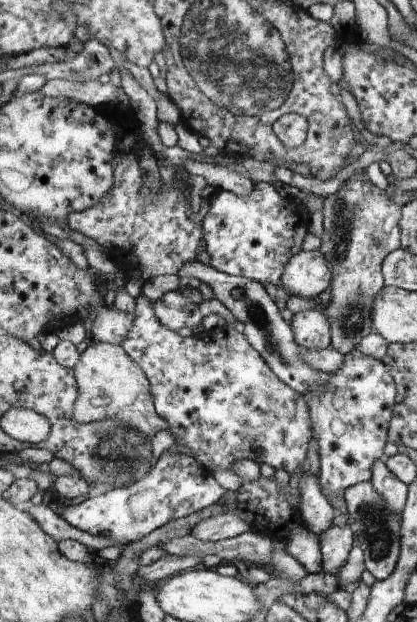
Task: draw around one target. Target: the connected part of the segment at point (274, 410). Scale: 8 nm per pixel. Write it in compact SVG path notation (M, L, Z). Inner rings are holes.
M141 295L136 298L134 314L135 321L122 345L148 374L157 413L170 423L170 431L176 442L189 446L211 473L217 468L231 468L237 460L247 458L260 464L268 463L289 474L299 474L302 477L299 483L302 494L301 513L309 531L319 536L331 528L337 512L321 493L320 478L302 471L310 441L314 437L304 395L289 387L248 340L245 332L239 333L233 325L183 337L174 329L163 325L155 313L154 304Z

